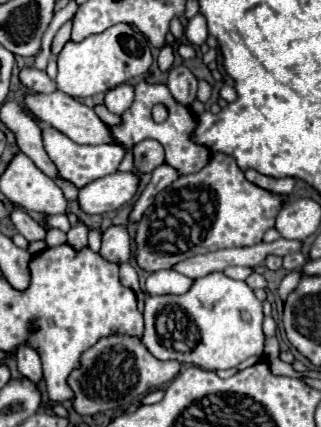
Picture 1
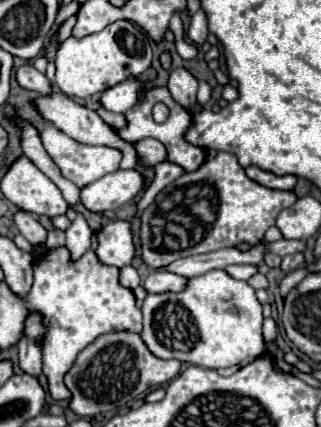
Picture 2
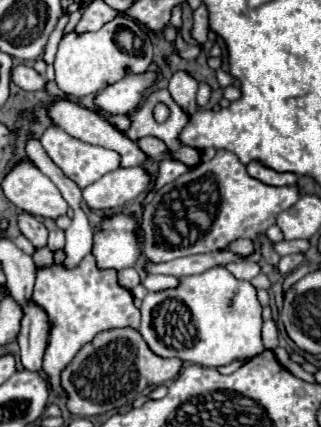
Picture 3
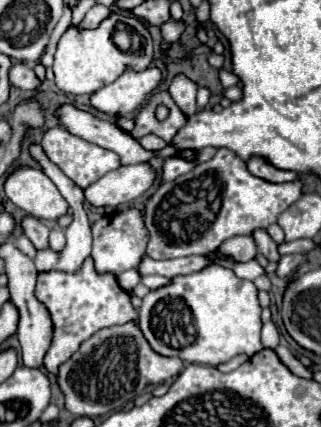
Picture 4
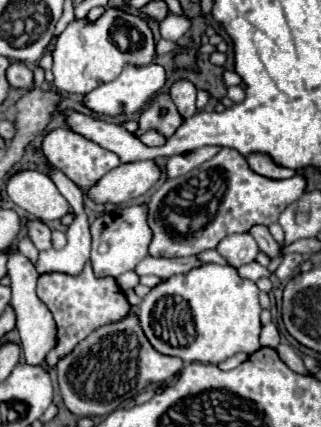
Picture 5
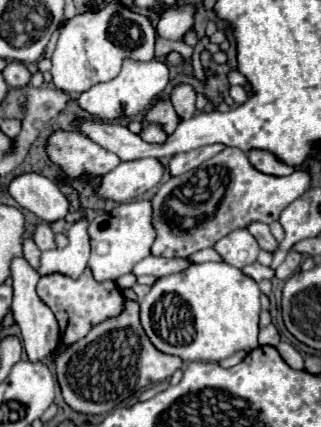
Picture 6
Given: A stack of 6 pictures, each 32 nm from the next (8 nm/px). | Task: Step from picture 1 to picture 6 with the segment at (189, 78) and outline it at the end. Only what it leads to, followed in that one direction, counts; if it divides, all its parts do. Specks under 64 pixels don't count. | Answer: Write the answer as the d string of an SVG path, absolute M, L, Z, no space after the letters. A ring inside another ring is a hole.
M178 84L174 86L172 94L170 94L170 100L176 108L176 114L186 120L186 118L192 118L194 112L196 112L196 92L190 84Z

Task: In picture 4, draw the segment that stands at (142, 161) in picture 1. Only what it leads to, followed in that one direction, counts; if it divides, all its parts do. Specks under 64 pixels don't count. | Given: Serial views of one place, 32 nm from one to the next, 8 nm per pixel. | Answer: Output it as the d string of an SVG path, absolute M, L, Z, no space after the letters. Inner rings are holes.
M148 134L148 136L142 136L142 138L138 140L138 142L142 144L142 148L148 148L150 152L158 152L158 150L162 150L162 148L166 146L166 142L164 142L162 138L154 136L154 134Z

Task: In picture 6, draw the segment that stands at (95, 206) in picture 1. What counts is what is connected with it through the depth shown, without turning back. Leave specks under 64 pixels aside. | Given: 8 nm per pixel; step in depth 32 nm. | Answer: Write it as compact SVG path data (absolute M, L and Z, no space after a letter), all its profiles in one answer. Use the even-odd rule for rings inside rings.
M156 158L120 162L102 178L100 186L96 188L96 196L118 204L130 202L154 188L160 182L162 174L164 166Z

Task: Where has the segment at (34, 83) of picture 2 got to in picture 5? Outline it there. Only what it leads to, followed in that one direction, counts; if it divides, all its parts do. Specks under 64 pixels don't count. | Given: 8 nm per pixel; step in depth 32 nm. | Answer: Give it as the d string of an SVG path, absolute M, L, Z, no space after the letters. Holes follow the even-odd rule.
M12 62L10 68L6 70L6 78L8 78L10 86L14 86L14 88L24 88L24 90L34 88L34 74L22 62Z

